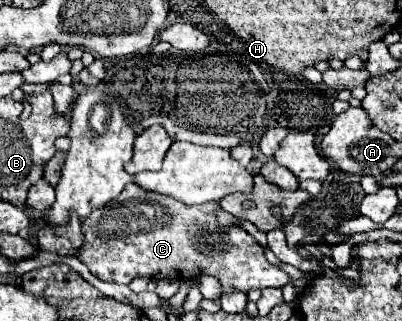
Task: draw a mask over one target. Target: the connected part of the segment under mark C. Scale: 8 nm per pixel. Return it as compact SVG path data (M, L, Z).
M129 183L121 191L121 197L117 197L117 201L109 201L107 207L93 211L89 215L89 221L83 221L85 243L79 249L77 257L101 281L115 281L125 285L135 277L191 279L199 275L215 275L221 281L221 293L229 289L239 289L247 293L249 289L283 287L289 281L289 277L279 267L271 265L265 259L263 247L241 227L221 227L215 219L215 209L217 209L217 203L187 207L187 205L181 205L181 201L173 201L171 197L161 197L145 189L137 189L135 183Z

